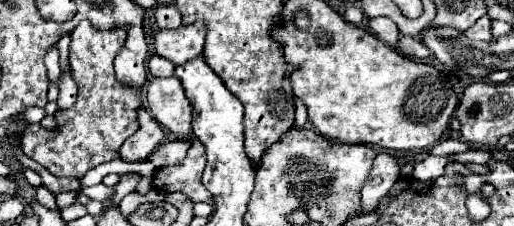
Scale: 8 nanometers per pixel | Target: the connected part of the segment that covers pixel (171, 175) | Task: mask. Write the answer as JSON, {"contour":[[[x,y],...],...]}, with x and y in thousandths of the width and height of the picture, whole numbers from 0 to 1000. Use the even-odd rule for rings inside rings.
{"contour":[[[379,628],[368,655],[368,690],[352,717],[352,743],[317,743],[298,770],[298,823],[317,850],[356,850],[375,894],[407,894],[407,850],[391,814],[395,743],[399,664]]]}

